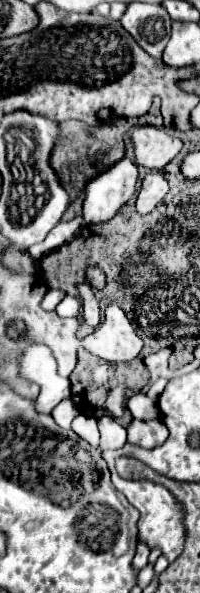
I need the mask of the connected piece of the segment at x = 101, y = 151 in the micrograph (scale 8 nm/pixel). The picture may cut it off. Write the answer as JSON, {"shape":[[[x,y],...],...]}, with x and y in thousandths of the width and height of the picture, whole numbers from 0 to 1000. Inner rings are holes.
{"shape":[[[595,199],[575,206],[525,206],[495,216],[435,212],[425,206],[375,206],[375,202],[335,202],[335,206],[295,209],[305,239],[275,246],[275,253],[255,260],[255,280],[275,283],[305,314],[355,331],[355,344],[345,344],[345,354],[325,358],[315,371],[365,371],[375,364],[405,361],[405,347],[425,337],[425,310],[455,300],[475,300],[485,293],[525,290],[575,273],[595,273],[605,266],[625,266],[625,236],[615,236],[615,229],[635,223],[625,209],[635,209],[625,199]]]}

